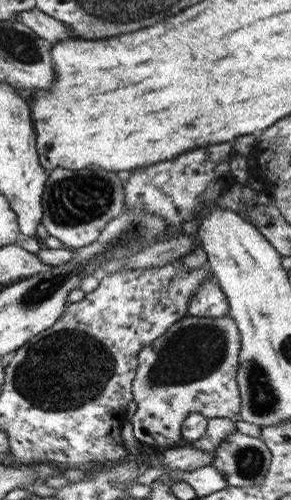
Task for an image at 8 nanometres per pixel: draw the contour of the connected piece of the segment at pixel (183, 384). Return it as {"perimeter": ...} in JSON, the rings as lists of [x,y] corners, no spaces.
{"perimeter":[[[184,315],[174,322],[161,337],[141,348],[136,358],[138,365],[131,381],[131,394],[136,410],[131,417],[132,432],[142,445],[174,447],[181,445],[180,428],[184,417],[200,413],[209,421],[212,418],[229,417],[240,411],[240,395],[236,385],[240,339],[234,320],[222,317],[194,317]]]}

